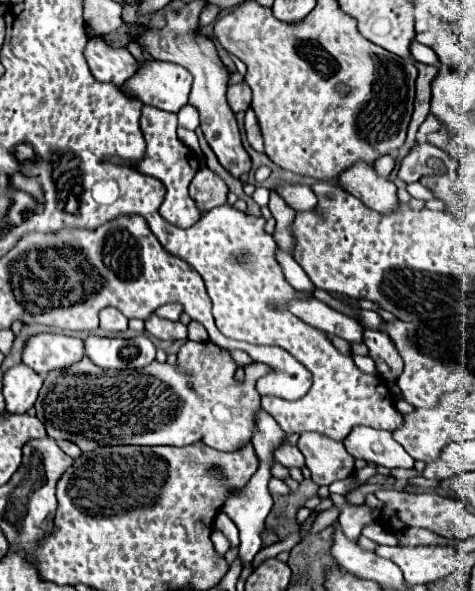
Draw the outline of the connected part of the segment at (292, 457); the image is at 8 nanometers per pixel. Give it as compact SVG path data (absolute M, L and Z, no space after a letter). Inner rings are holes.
M289 444L279 446L279 448L273 452L273 456L275 456L275 460L281 462L285 468L293 468L293 466L303 468L303 466L305 466L301 452L299 452L295 446L289 446Z

